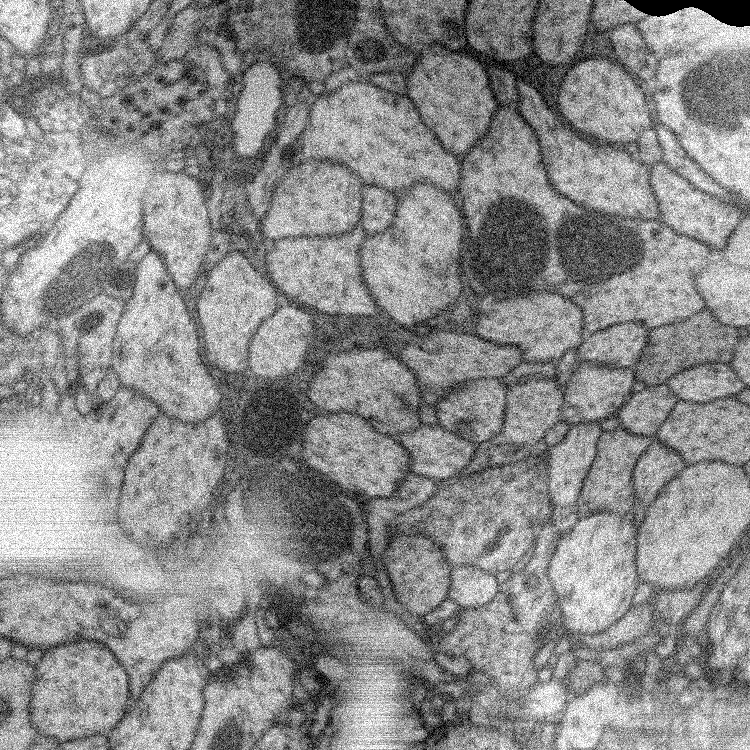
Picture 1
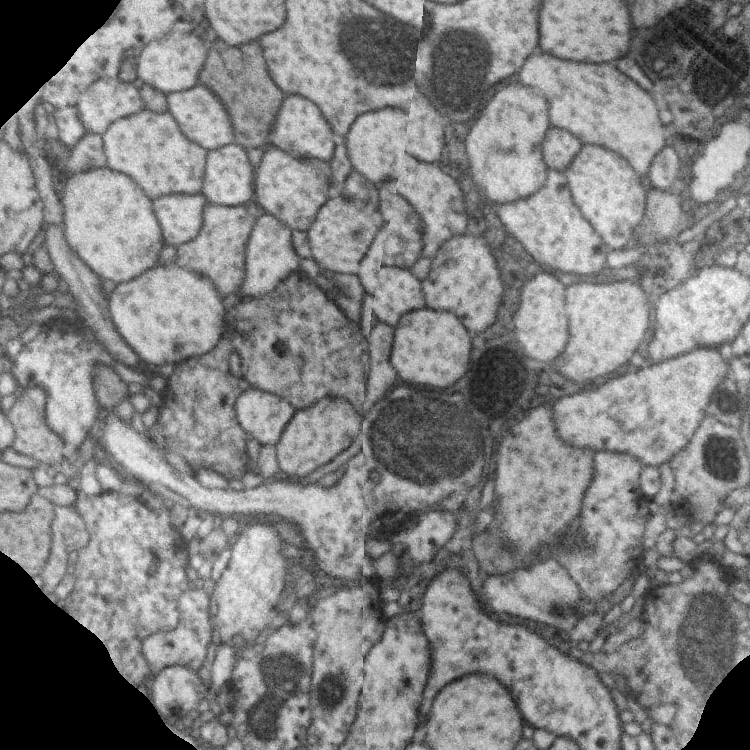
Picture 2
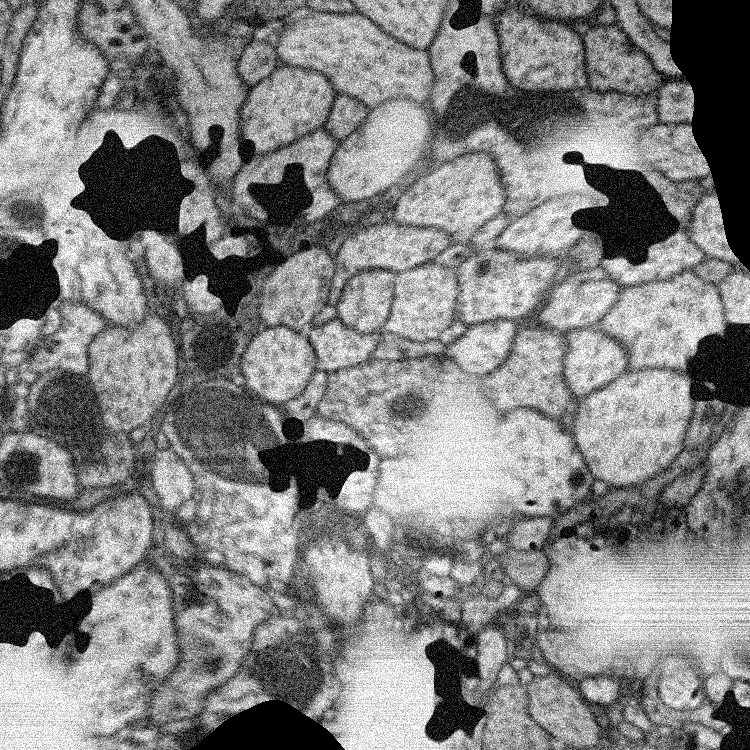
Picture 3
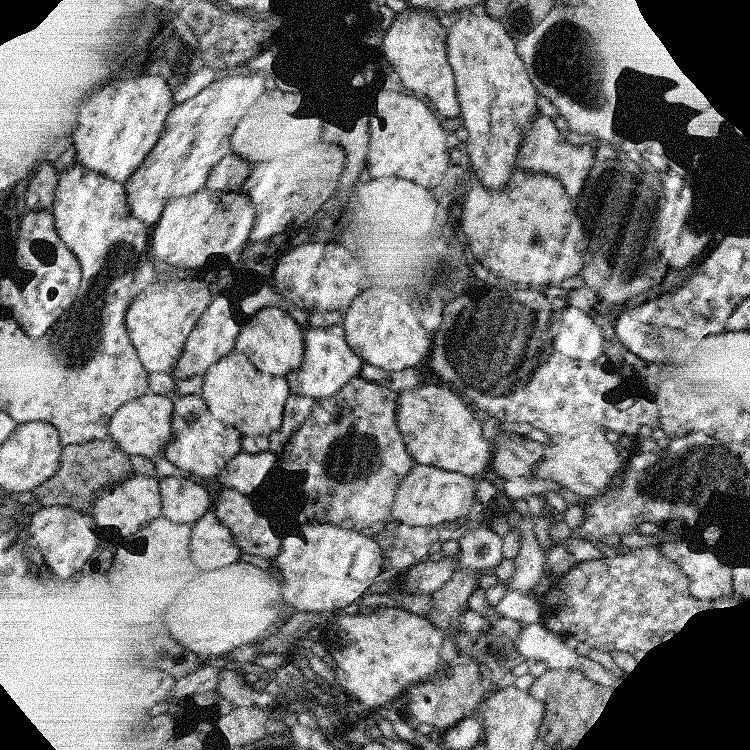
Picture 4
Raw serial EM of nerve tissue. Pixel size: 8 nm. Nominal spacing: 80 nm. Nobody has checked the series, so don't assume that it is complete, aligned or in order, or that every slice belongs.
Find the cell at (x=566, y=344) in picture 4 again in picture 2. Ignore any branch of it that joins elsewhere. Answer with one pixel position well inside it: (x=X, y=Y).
(x=422, y=543)

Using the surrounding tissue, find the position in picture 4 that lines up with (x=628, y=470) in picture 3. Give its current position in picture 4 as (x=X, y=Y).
(x=246, y=631)

